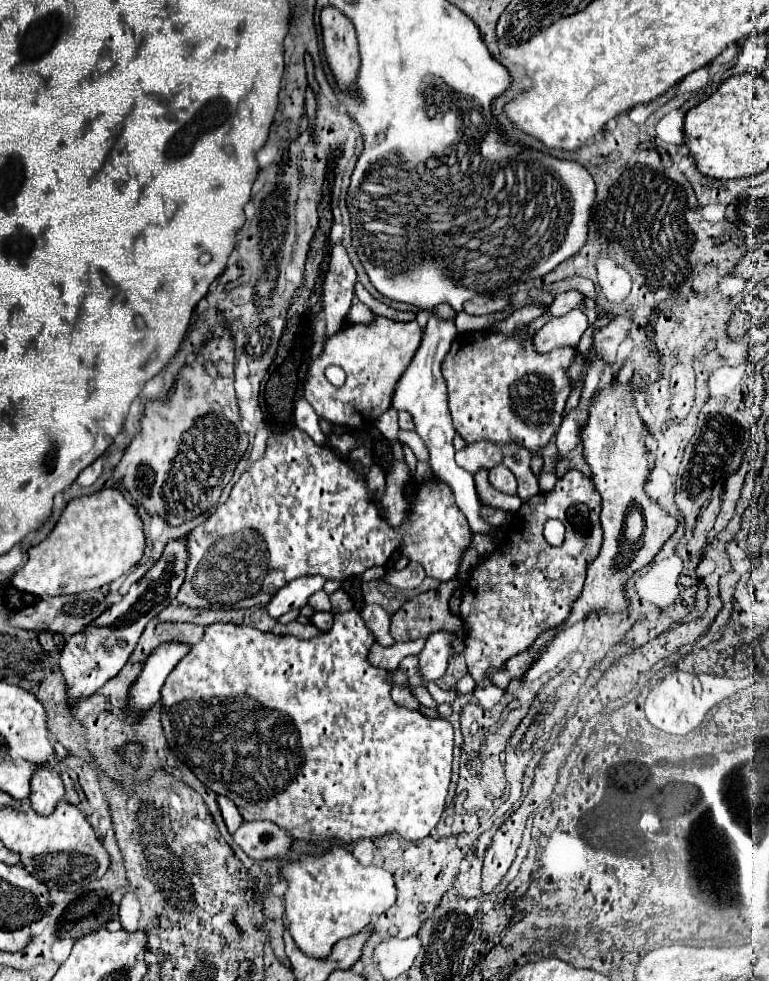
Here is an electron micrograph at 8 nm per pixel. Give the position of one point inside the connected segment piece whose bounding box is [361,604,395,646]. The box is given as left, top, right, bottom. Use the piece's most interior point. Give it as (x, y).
(375, 617)

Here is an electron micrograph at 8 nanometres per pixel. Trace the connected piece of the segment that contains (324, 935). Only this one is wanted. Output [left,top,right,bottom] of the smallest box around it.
[281,848,397,960]

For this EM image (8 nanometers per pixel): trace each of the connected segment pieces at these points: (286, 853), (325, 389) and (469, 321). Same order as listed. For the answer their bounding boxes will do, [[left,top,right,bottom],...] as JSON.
[[233,822,293,862],[303,316,423,430],[455,308,511,334]]

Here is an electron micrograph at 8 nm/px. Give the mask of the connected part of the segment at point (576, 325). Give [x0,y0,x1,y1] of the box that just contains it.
[535,310,589,352]

